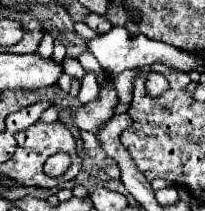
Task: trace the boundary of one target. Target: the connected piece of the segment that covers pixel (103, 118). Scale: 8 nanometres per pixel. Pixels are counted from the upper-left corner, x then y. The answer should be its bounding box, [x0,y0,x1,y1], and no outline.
[73,81,119,133]

